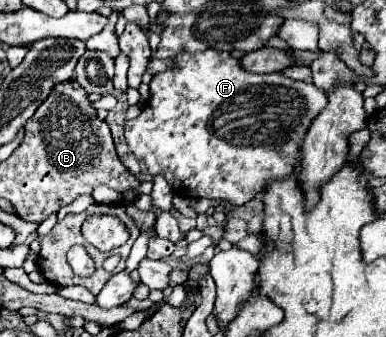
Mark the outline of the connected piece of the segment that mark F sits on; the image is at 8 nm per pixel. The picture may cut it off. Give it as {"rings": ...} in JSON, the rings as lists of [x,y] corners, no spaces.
{"rings":[[[207,49],[203,53],[179,53],[179,57],[175,57],[175,69],[165,69],[163,73],[153,75],[149,87],[151,87],[151,95],[149,101],[143,105],[139,117],[127,121],[125,125],[125,139],[129,149],[133,151],[133,155],[145,163],[149,175],[163,175],[167,179],[167,183],[171,185],[175,195],[185,193],[185,196],[191,198],[208,198],[208,199],[225,199],[231,201],[233,205],[245,205],[247,201],[251,201],[257,193],[265,191],[265,185],[269,185],[271,179],[275,181],[283,181],[287,177],[291,177],[295,173],[295,167],[299,163],[299,147],[307,135],[307,129],[311,127],[311,121],[315,121],[315,117],[327,107],[327,93],[319,87],[315,87],[313,83],[307,81],[295,81],[289,79],[281,73],[265,73],[265,75],[253,75],[247,73],[243,69],[239,69],[239,61],[229,57],[227,51],[219,51],[219,49]]]}

